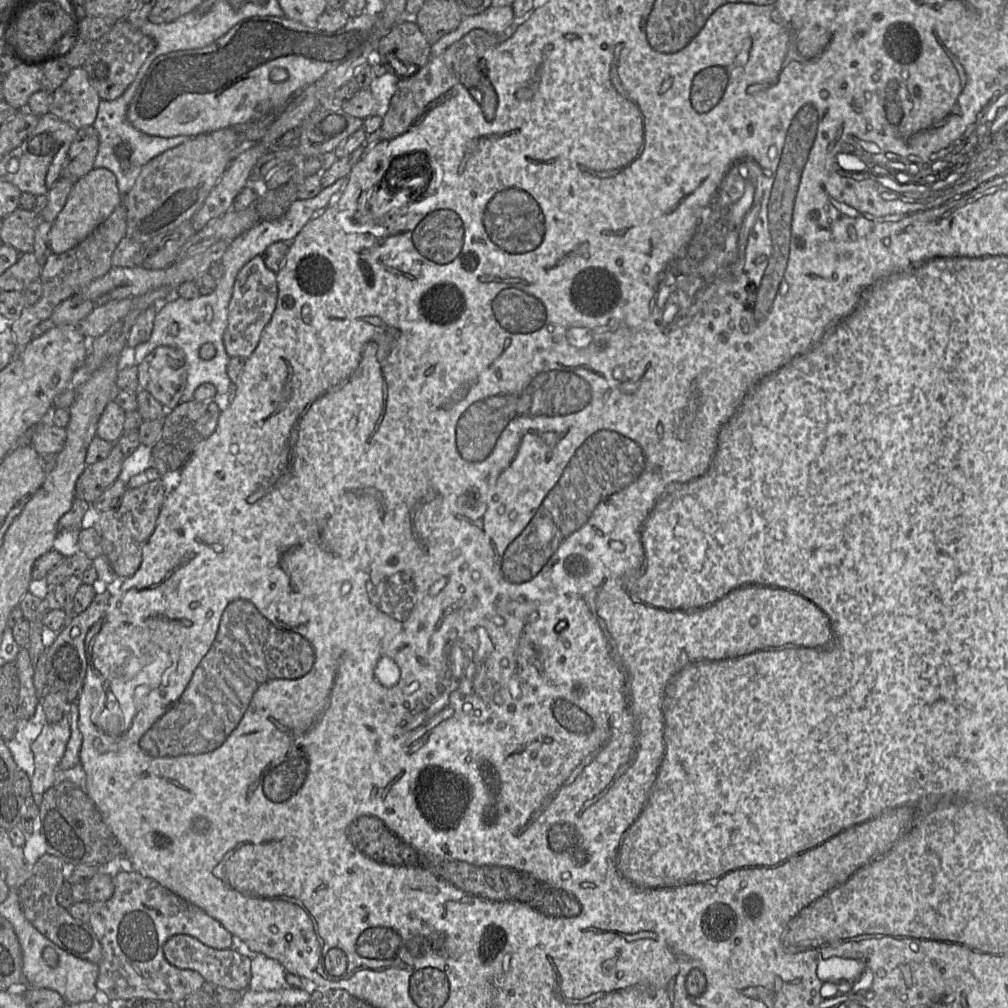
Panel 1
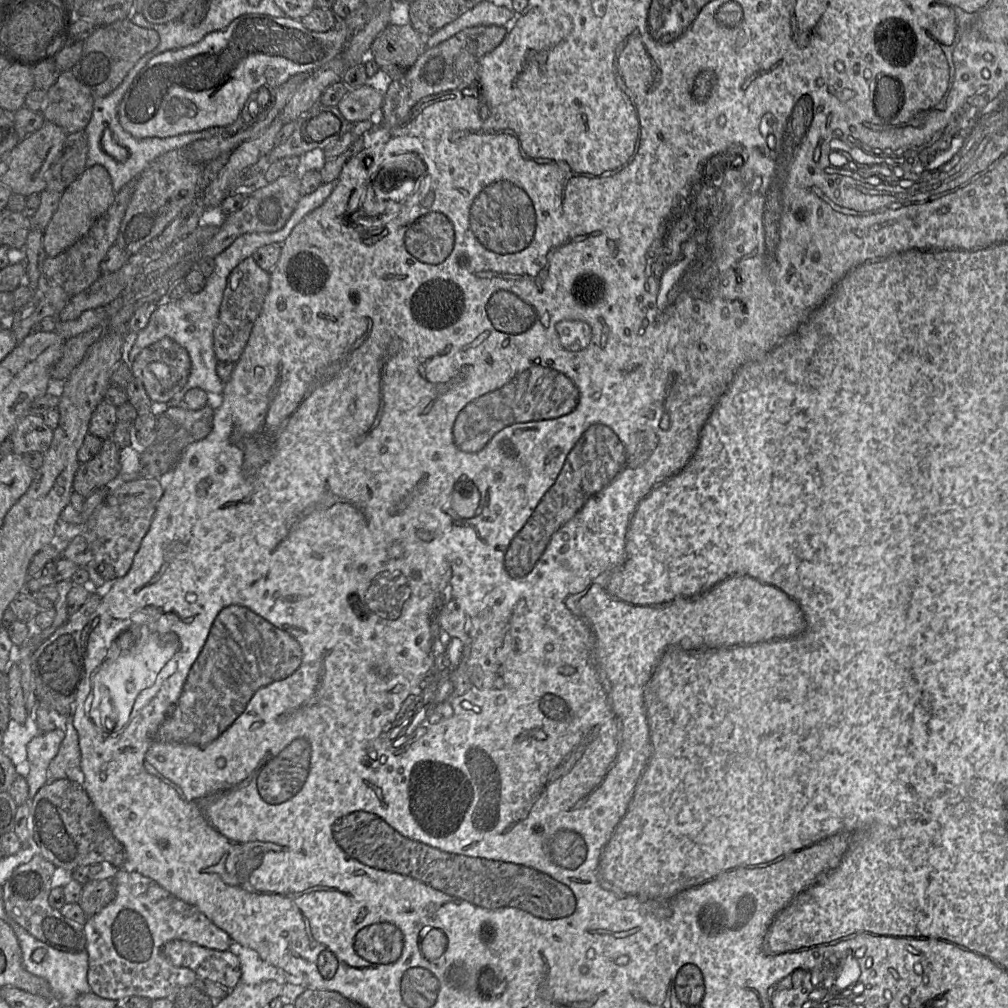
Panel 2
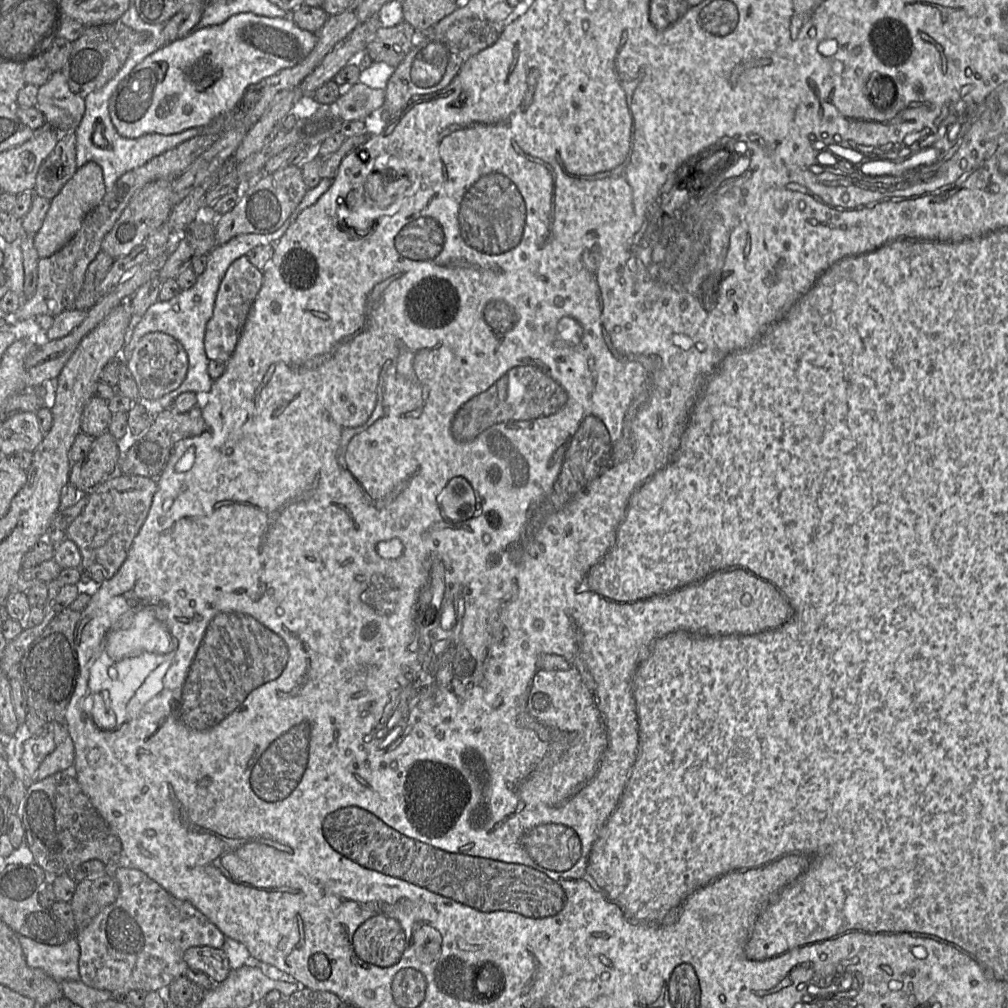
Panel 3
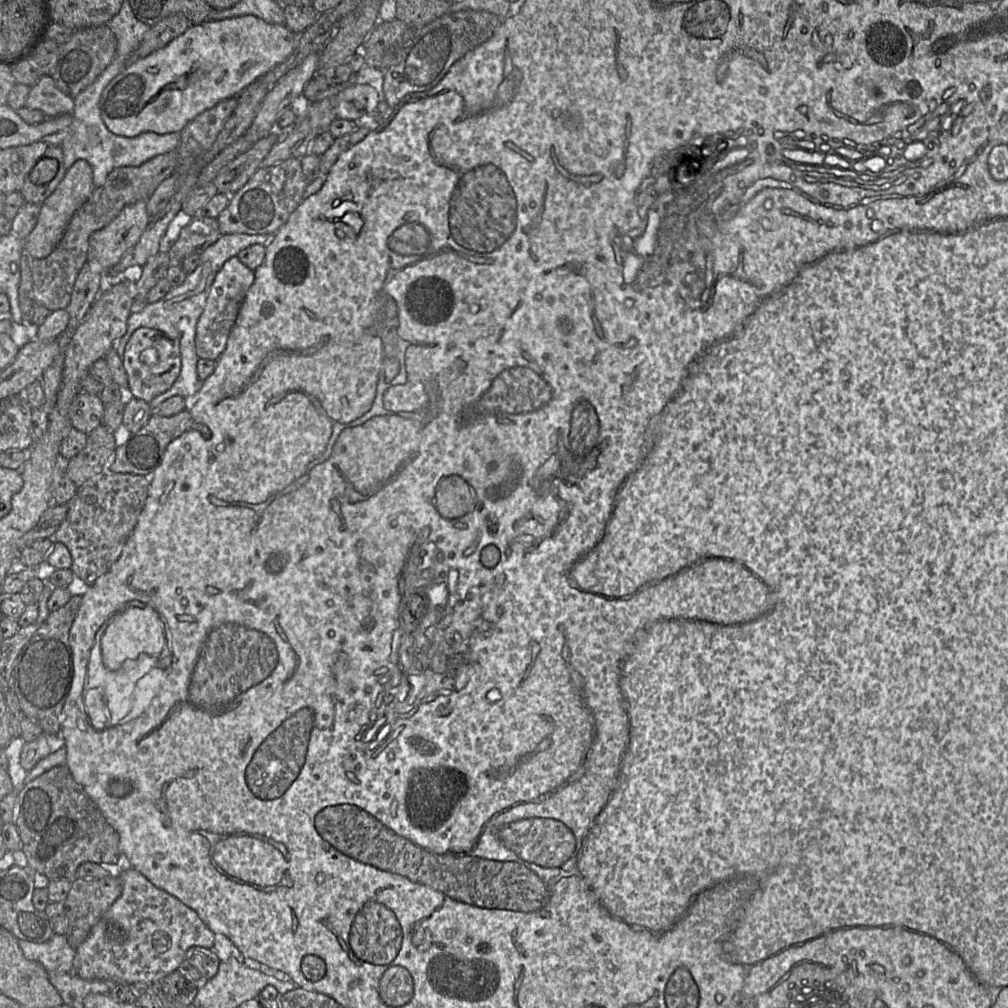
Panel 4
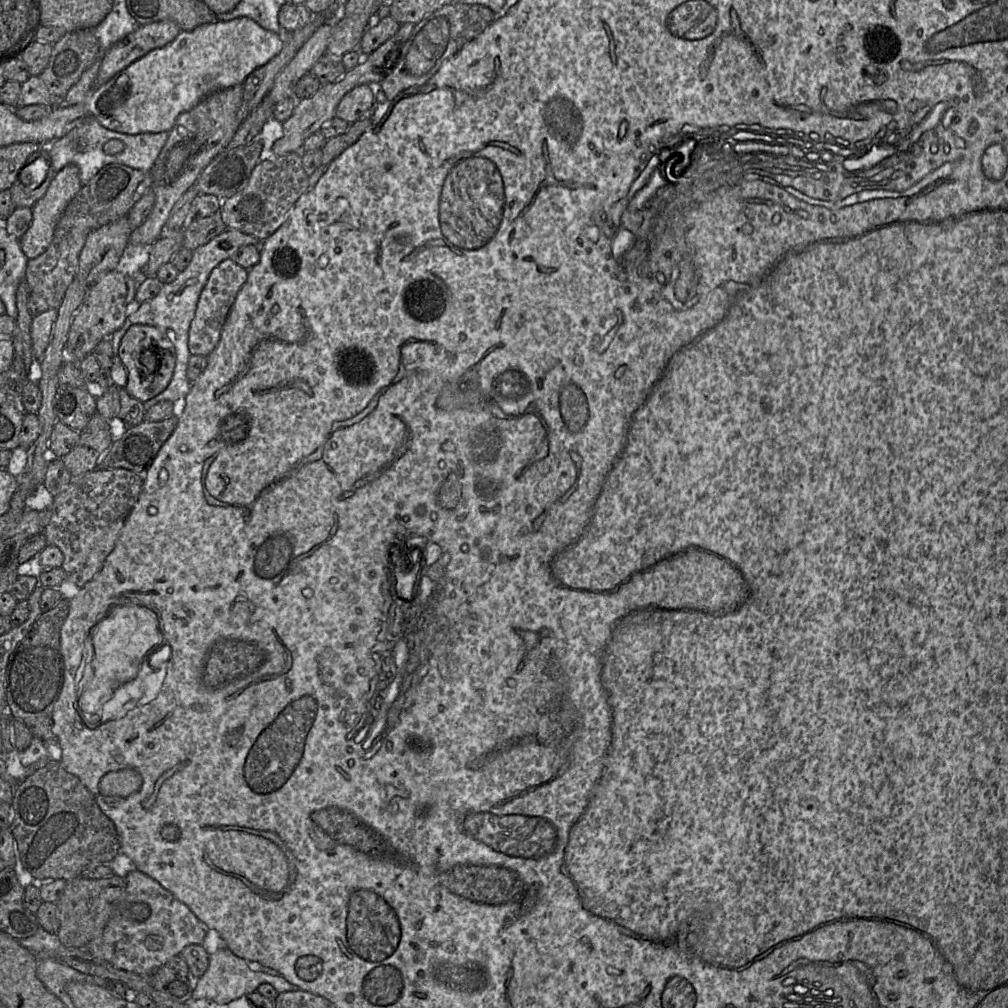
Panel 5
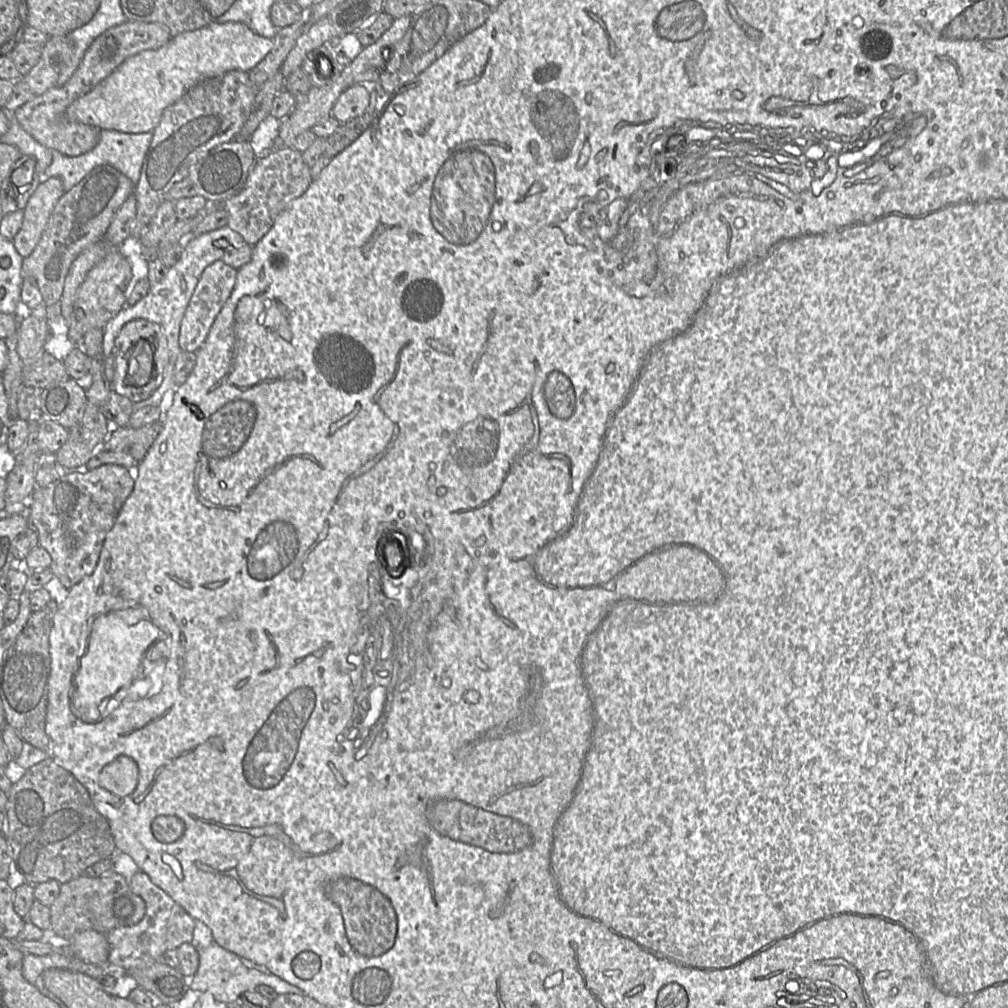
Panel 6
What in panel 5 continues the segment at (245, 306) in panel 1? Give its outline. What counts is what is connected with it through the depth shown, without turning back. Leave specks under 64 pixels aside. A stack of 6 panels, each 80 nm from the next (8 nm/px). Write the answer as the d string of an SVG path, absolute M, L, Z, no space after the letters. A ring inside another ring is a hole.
M228 258L219 263L210 273L201 291L193 320L188 332L188 348L192 355L209 355L217 346L223 325L235 298L248 277L248 270Z

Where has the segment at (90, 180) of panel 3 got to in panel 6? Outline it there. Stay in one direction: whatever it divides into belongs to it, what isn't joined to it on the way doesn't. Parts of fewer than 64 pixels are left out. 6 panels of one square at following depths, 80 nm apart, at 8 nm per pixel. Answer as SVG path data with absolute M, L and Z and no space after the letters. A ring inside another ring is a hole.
M51 177L41 182L23 209L23 222L12 242L22 257L29 256L38 244L48 219L65 193L62 181Z

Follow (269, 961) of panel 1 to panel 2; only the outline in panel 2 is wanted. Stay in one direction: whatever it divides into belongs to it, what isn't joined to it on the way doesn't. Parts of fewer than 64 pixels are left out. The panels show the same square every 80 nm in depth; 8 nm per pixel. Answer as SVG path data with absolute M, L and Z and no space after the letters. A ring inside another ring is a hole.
M231 938L228 951L239 958L242 971L240 982L247 985L257 985L268 980L275 981L278 967L263 960L256 951L242 946Z

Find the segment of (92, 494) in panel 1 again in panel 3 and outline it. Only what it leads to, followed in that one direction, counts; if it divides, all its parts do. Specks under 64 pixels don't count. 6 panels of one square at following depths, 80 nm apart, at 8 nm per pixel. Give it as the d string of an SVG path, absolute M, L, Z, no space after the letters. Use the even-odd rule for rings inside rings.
M108 430L105 431L94 438L87 456L71 465L69 483L82 494L89 493L117 473L120 454L117 440Z

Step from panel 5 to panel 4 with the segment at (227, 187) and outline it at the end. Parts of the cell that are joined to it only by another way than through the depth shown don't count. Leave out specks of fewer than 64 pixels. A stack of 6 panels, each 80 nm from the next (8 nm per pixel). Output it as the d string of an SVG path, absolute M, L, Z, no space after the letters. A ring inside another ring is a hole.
M270 134L224 165L213 180L218 192L232 195L240 190L261 166L278 140L276 135Z

